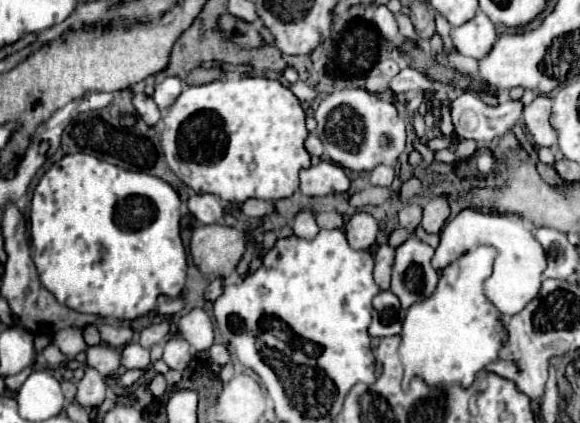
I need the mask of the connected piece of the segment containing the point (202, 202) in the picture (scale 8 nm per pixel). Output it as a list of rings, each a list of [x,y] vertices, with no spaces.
[[[194,194],[194,196],[190,196],[188,198],[188,210],[202,224],[222,222],[222,216],[224,216],[222,204],[214,194]]]

